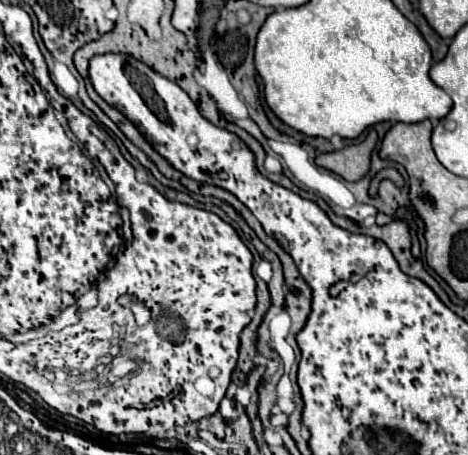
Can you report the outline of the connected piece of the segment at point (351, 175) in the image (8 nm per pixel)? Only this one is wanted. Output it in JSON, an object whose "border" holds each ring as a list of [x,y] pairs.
{"border":[[[371,129],[365,137],[365,141],[357,145],[349,145],[343,151],[333,153],[321,153],[315,163],[323,169],[329,169],[337,175],[341,175],[345,181],[359,181],[369,173],[369,161],[371,151],[377,143],[377,133]]]}

